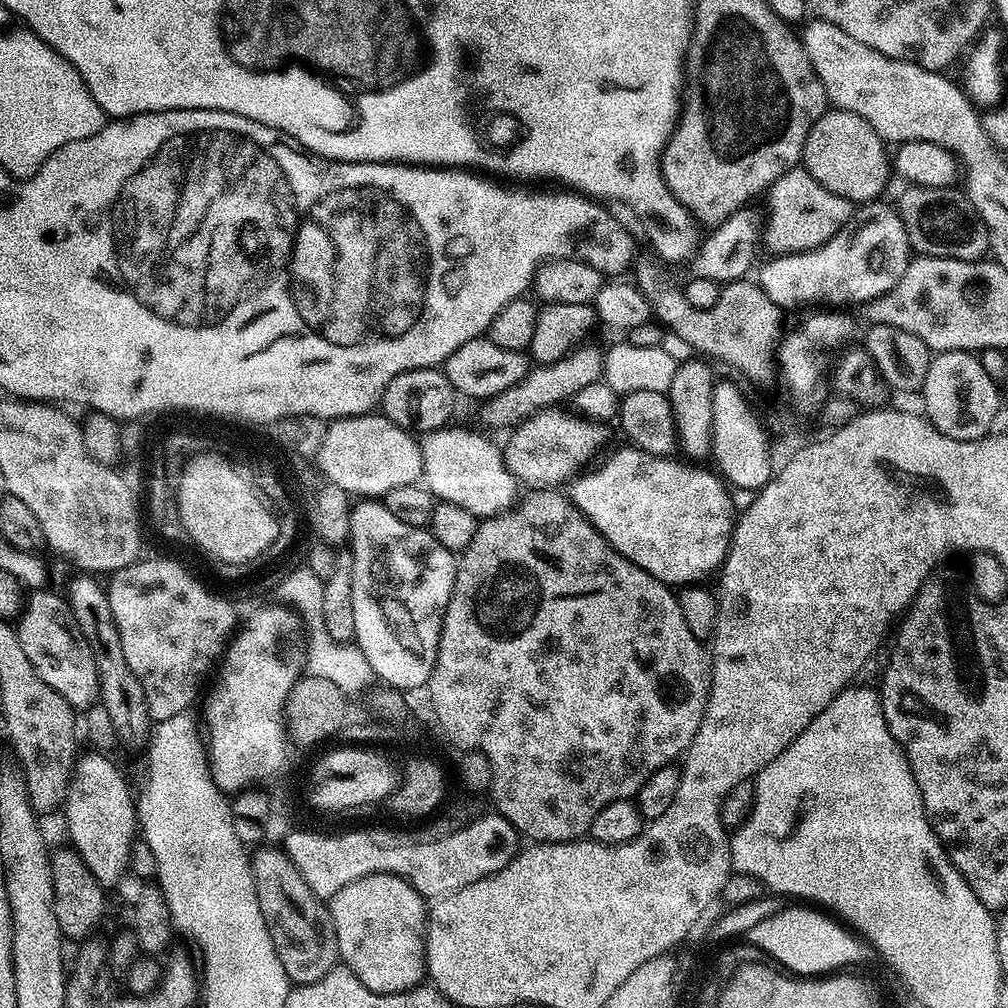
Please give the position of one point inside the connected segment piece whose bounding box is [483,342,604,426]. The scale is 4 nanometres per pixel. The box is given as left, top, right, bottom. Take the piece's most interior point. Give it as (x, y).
(545, 386)

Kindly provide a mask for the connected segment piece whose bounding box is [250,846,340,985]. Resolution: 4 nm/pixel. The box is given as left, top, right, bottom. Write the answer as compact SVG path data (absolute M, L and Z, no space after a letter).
M257 847L257 852L251 853L252 877L254 878L254 890L258 894L258 906L262 910L262 918L270 930L270 938L274 942L274 950L278 954L278 962L282 962L282 970L286 970L289 981L293 985L318 982L332 968L337 967L340 951L336 941L336 931L332 921L332 913L329 905L322 902L321 897L310 890L306 878L294 866L294 862L288 857L287 852L276 848Z

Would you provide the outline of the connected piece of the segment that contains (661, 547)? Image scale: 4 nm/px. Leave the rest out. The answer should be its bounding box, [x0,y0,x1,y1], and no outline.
[570,446,734,586]

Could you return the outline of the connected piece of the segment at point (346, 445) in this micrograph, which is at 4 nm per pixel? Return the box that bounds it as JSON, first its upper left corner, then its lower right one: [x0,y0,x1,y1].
[316,414,424,498]

